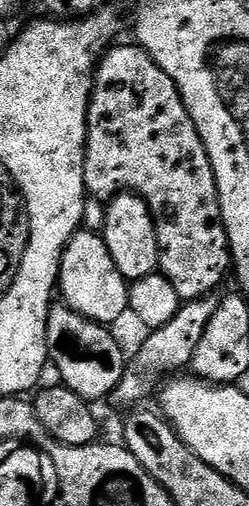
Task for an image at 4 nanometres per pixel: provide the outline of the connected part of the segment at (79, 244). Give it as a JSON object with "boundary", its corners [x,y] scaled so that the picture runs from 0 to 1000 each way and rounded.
{"boundary":[[[325,455],[257,488],[257,502],[241,508],[233,577],[257,583],[245,585],[253,599],[293,617],[373,632],[382,640],[450,644],[494,617],[518,615],[518,567],[518,555],[458,526],[458,510],[442,510],[414,464]]]}

